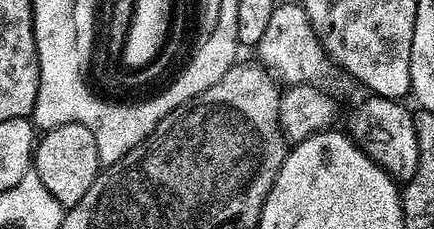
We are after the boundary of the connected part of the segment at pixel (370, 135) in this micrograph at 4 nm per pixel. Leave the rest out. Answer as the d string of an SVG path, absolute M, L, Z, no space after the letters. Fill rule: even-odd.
M375 95L367 96L367 101L362 101L350 113L350 129L348 135L362 148L372 160L386 173L403 182L410 181L416 167L418 166L418 144L416 143L416 129L414 127L414 116L411 110L405 109L404 104L397 100L390 100Z

